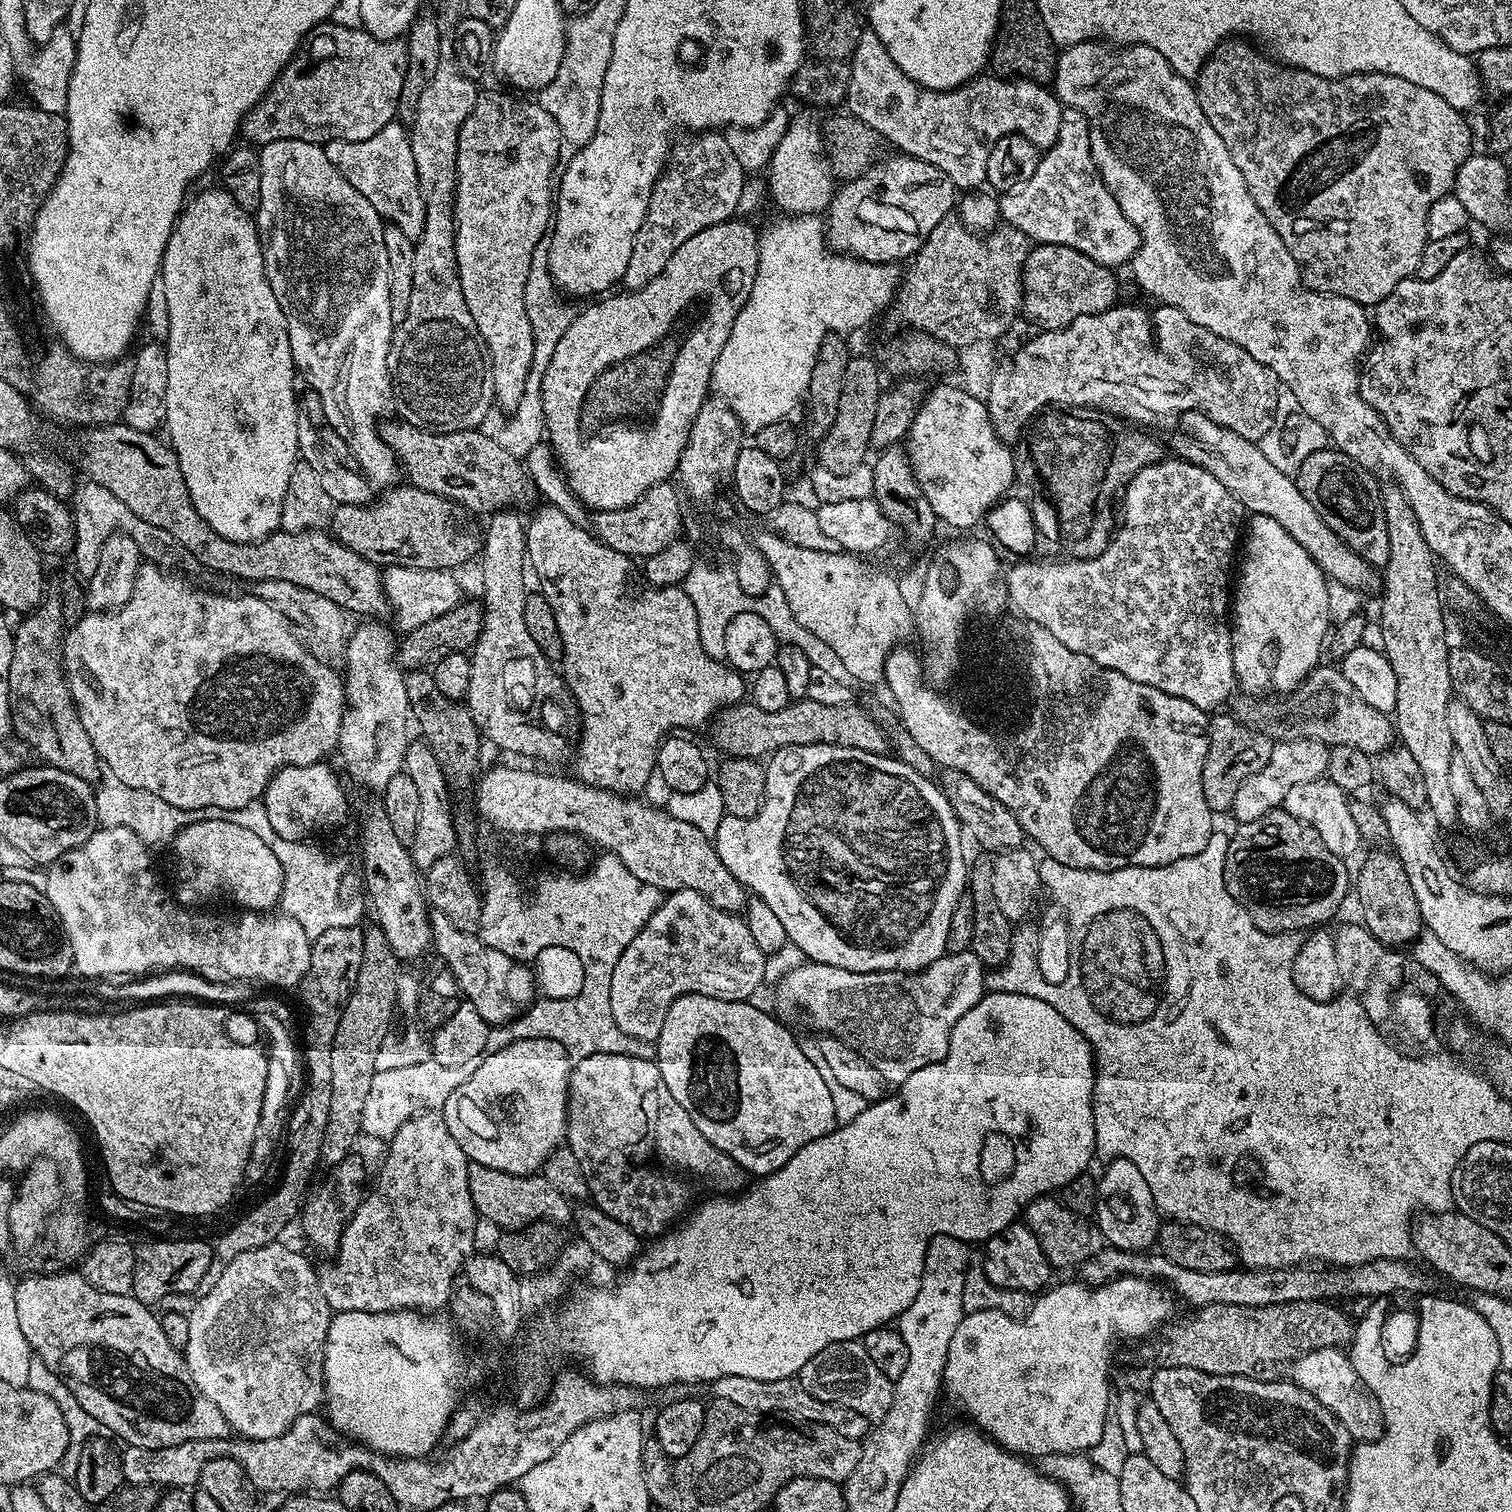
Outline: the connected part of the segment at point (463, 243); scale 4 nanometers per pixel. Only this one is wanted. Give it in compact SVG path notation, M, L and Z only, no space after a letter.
M484 91L477 95L474 110L470 110L466 122L460 128L458 158L456 159L456 205L454 206L456 269L460 274L460 285L466 298L466 306L470 306L470 312L474 314L474 322L486 342L488 353L492 359L492 377L496 391L495 403L499 407L501 404L505 410L511 410L518 406L518 398L522 398L522 390L526 386L526 378L530 374L530 366L534 362L534 330L530 330L530 318L526 314L526 278L530 278L530 258L534 258L536 247L545 243L550 232L550 225L554 220L554 177L557 175L558 165L561 163L560 152L562 153L558 122L554 118L550 118L550 114L535 99L516 96L507 96L504 92Z

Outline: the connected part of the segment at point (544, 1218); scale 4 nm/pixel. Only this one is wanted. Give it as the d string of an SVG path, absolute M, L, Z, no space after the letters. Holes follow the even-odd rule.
M469 1163L468 1185L470 1198L477 1213L483 1219L494 1222L502 1230L531 1226L537 1222L547 1222L559 1226L573 1219L574 1210L568 1206L569 1201L560 1195L543 1174L515 1176L502 1170L492 1170L490 1166ZM524 1224L524 1225L523 1225Z

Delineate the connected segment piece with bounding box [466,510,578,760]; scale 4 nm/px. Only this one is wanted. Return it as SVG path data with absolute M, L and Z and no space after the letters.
M497 510L491 513L487 517L488 524L486 520L486 531L482 536L482 561L484 560L484 600L482 599L482 607L484 610L484 629L470 649L472 665L470 666L470 686L468 687L466 703L470 714L474 718L474 722L480 727L481 737L487 743L495 744L501 753L517 752L520 756L537 756L540 760L556 760L564 750L564 731L571 724L573 727L574 717L577 715L578 709L576 699L572 697L572 691L568 689L568 683L564 681L557 665L553 661L548 660L546 654L542 654L542 650L538 650L538 642L534 642L534 637L530 635L530 630L526 630L526 598L530 591L529 585L524 585L524 564L526 568L526 557L528 555L526 520L525 517L522 518L518 513L512 511L516 510Z

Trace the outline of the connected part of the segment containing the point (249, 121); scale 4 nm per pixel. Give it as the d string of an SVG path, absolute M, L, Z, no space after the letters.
M331 22L322 23L309 35L302 51L281 70L280 77L273 82L267 94L249 112L245 112L240 132L252 146L283 140L327 146L332 140L362 142L366 138L374 138L382 126L397 119L399 94L406 70L407 46L403 39L379 40L363 27L347 28Z

